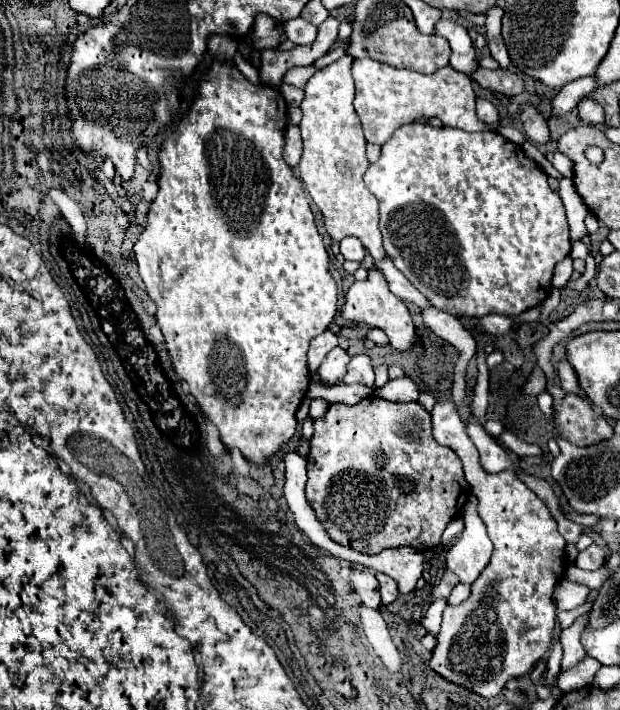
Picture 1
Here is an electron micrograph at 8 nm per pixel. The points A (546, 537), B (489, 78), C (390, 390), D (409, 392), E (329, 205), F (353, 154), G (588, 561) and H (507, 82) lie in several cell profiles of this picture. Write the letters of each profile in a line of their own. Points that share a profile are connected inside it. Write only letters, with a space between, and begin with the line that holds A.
A
B H
C D
E F
G

